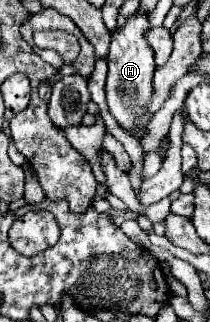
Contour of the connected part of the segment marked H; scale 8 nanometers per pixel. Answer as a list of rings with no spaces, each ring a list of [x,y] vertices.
[[[146,16],[128,18],[126,26],[112,34],[110,54],[108,54],[108,78],[106,78],[106,100],[110,114],[118,120],[124,130],[136,132],[138,118],[146,116],[146,104],[152,98],[152,76],[154,76],[154,52],[146,46],[144,32],[148,30]]]

